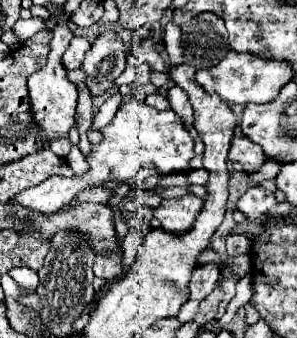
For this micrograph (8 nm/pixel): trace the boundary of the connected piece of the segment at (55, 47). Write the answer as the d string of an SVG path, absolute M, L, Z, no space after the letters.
M58 24L54 28L54 38L50 42L50 54L48 54L48 64L34 72L28 78L28 92L30 92L30 102L32 102L32 114L42 128L42 138L50 142L52 138L58 136L68 136L68 130L74 124L74 114L76 114L76 104L78 104L78 86L68 80L68 70L62 64L62 54L68 48L72 40L72 30L66 24Z

